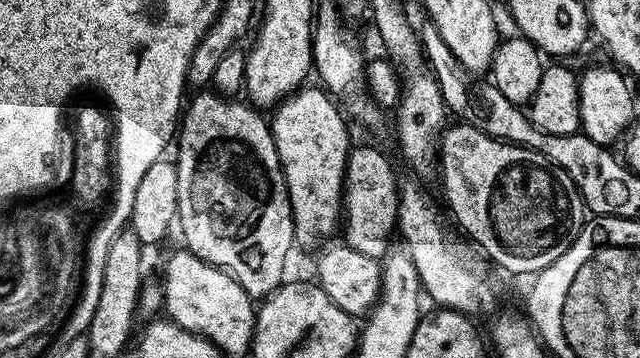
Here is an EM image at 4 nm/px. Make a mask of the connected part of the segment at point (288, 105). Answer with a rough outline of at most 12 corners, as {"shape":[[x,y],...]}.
{"shape":[[304,86],[269,127],[295,240],[341,224],[353,147],[340,105]]}

